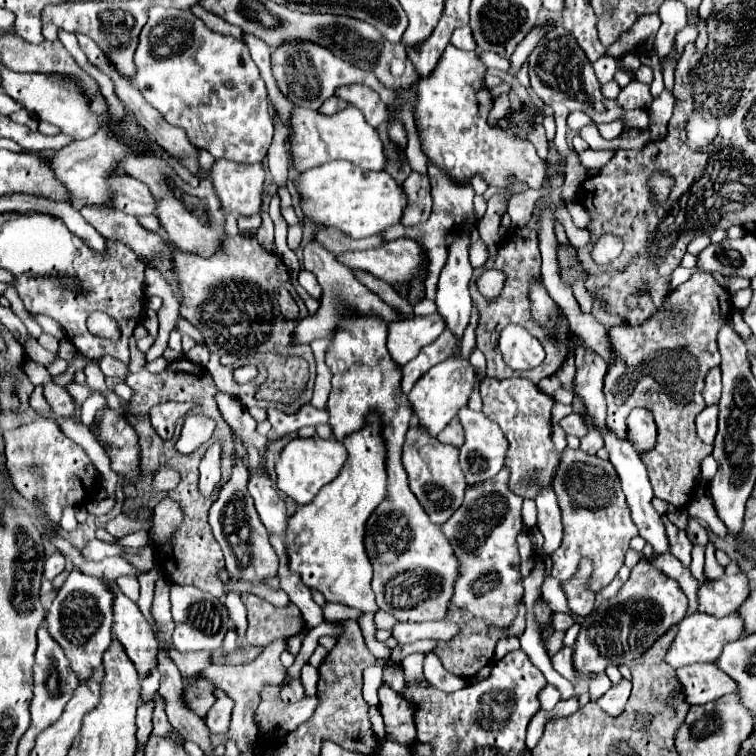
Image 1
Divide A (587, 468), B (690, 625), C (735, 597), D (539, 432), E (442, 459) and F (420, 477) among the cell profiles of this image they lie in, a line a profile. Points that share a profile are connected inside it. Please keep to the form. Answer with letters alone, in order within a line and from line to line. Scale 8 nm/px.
A
B
C
D
E F

